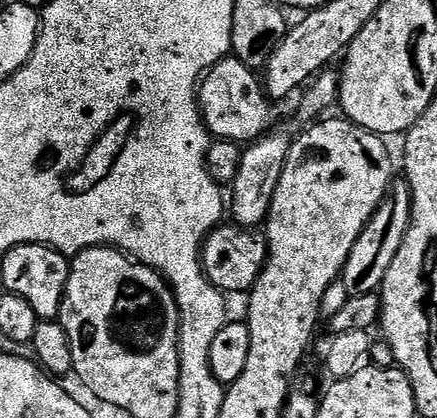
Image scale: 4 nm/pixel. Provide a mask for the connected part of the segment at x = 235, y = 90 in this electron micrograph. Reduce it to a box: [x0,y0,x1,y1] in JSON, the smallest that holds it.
[198,56,273,144]

